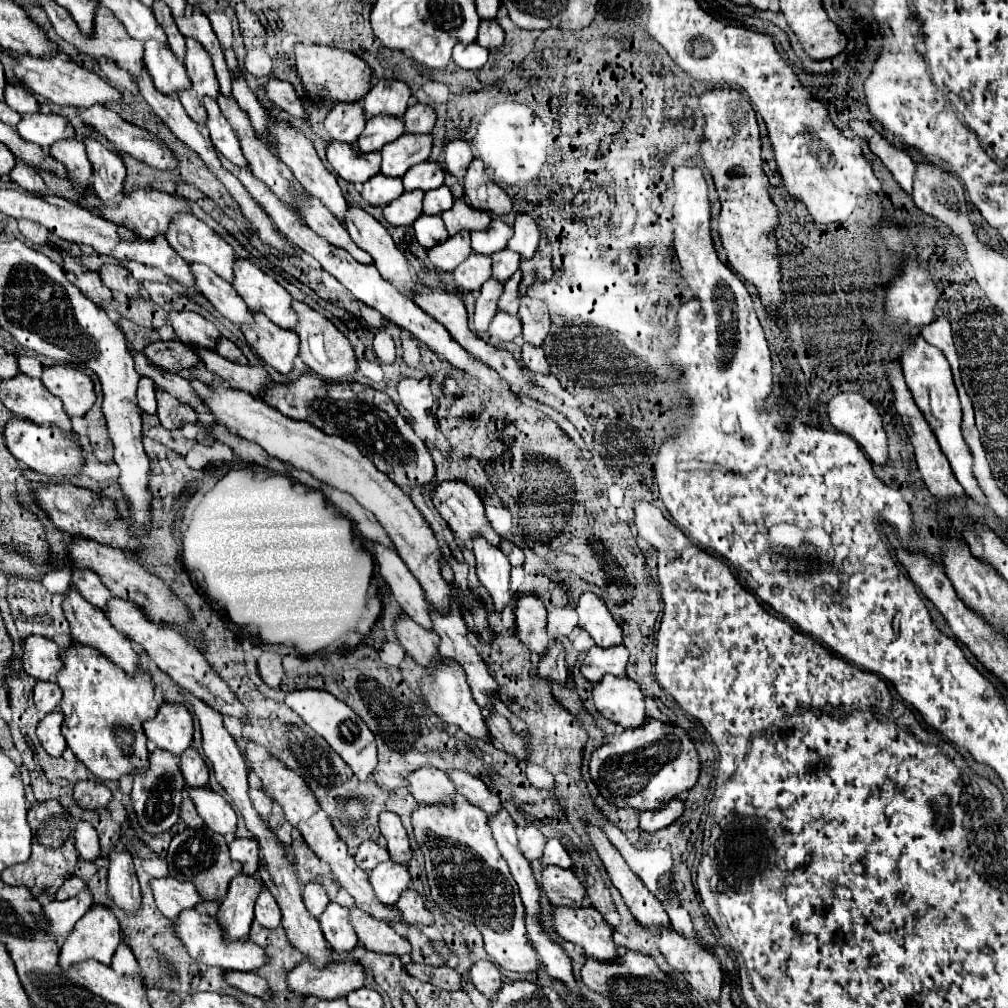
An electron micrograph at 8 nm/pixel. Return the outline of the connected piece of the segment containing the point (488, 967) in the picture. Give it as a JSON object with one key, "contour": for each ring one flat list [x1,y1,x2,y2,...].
{"contour":[[490,960,474,962,472,968,468,970,468,978,476,986,476,990,480,990,486,998,494,998,498,986,502,984,502,980,500,980,502,974,500,974,498,966,492,964]]}

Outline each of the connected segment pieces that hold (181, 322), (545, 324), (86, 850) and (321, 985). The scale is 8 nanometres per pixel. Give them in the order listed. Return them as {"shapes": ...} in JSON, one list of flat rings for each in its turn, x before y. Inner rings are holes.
{"shapes":[[[170,312,168,324,174,328,174,334,186,346,196,348,214,348,220,332,216,326,196,312]],[[524,296,520,298,518,318,522,322,522,340,532,346,542,346,550,330,550,316,546,304,542,300,532,300,530,296]],[[78,820,78,822,74,824,72,838,74,838,74,846,76,846,76,850,78,850,80,856,90,858,90,860,96,860,96,858,100,856,98,834,96,834,96,830,94,830,94,826,92,826,90,822]],[[302,962,286,974,286,984,296,996,334,1000,358,990,364,978,364,968,356,962,334,962,334,970,310,970,310,962]]]}

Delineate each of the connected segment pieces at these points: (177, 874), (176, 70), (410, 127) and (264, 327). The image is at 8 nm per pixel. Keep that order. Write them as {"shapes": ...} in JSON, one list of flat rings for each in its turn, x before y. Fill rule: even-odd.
{"shapes":[[[186,828,184,832,176,834,168,848,166,862,170,868,170,876,176,880,192,882,202,900,222,900,226,896,230,880,234,876,238,876,242,870,240,862,230,860,226,840,218,838,218,834,216,836,210,834,210,830,206,830,206,828,200,828,200,830]],[[146,42,146,70,158,92,166,96,178,96,180,90,190,90,186,68,170,54,168,44]],[[412,104,402,116,406,134,430,134,436,122,436,114,428,104]],[[264,314,254,316,254,326,242,326,242,332,254,352,276,372,290,374,294,370,294,358,298,356,298,334,274,326]]]}

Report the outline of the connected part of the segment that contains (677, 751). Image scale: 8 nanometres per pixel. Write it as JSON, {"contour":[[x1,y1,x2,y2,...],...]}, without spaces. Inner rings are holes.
{"contour":[[650,718,638,728,614,734,606,744,596,748,590,760,590,778,608,804,646,812,658,810,678,794,690,790,698,780,698,768,698,752,688,734,682,728]]}

